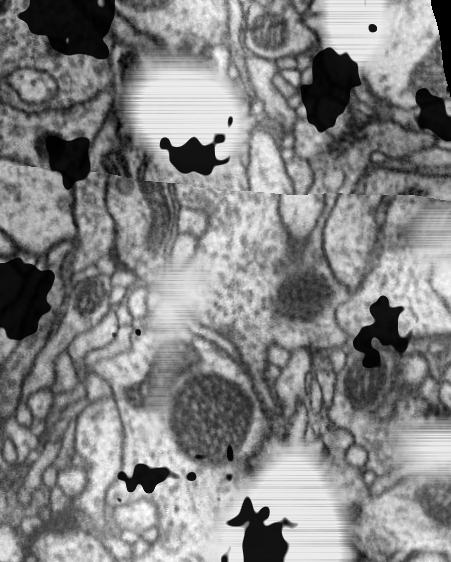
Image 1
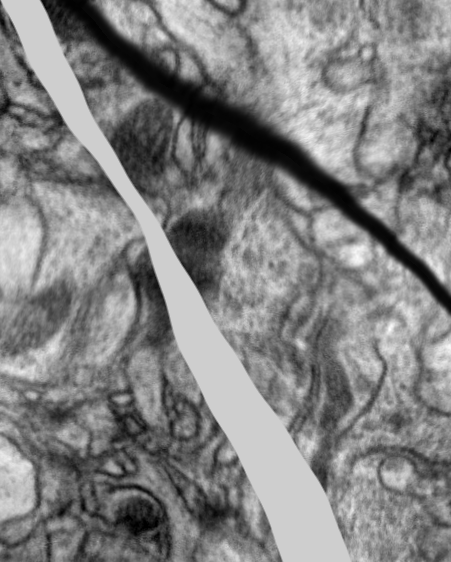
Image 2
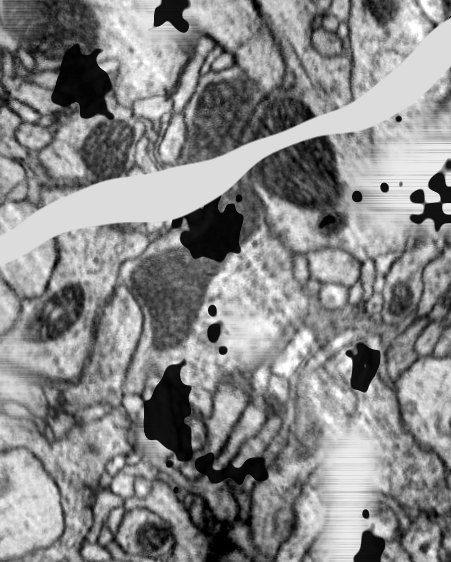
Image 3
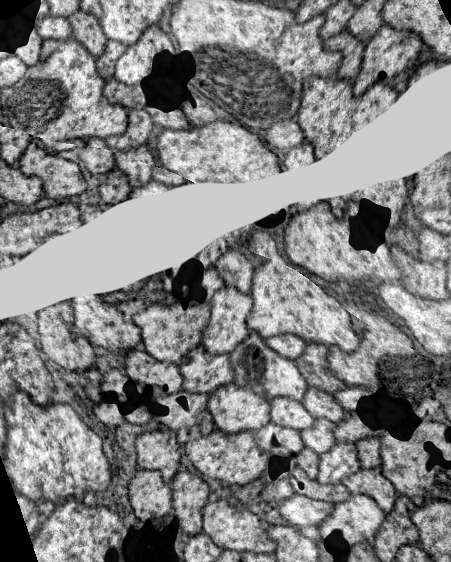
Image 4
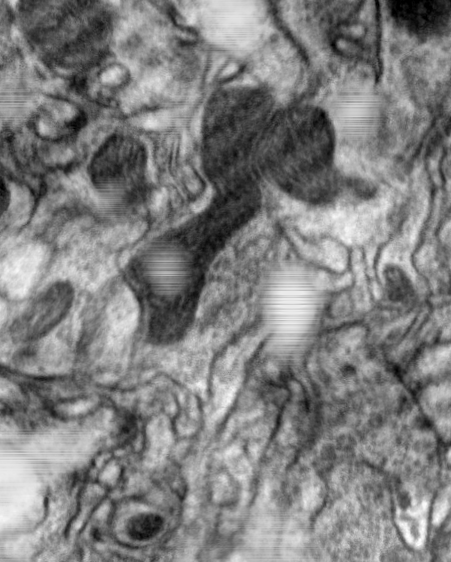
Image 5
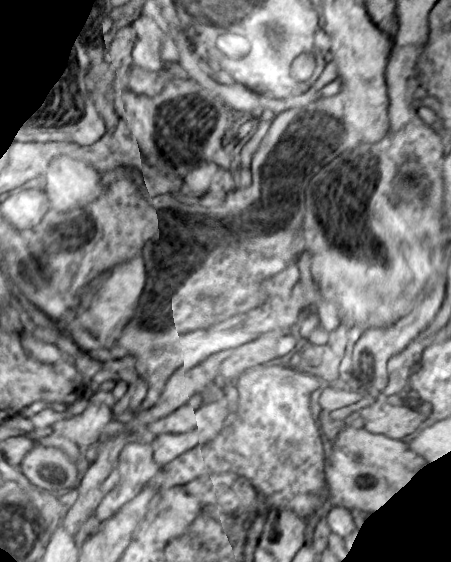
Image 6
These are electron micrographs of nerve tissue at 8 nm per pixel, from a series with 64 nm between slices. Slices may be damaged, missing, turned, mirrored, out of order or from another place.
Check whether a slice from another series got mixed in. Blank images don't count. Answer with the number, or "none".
4

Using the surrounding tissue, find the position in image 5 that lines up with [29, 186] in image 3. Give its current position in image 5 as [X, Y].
[33, 210]

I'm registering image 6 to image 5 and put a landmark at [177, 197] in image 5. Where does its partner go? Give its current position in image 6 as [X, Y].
[221, 180]

